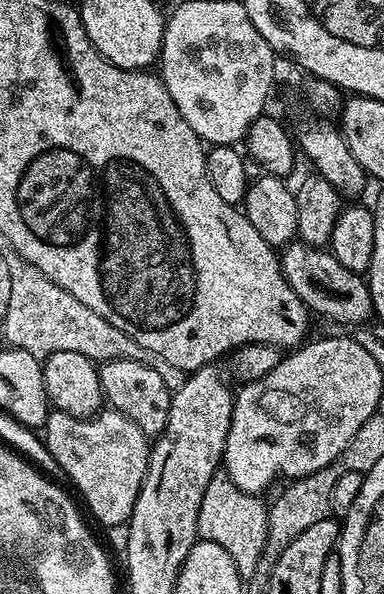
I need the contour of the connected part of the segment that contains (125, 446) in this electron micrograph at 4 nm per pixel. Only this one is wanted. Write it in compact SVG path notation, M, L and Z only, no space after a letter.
M101 409L92 418L75 418L52 410L42 427L48 454L68 473L78 493L88 505L87 513L104 526L123 527L134 512L134 500L142 488L148 467L150 438L122 412Z

